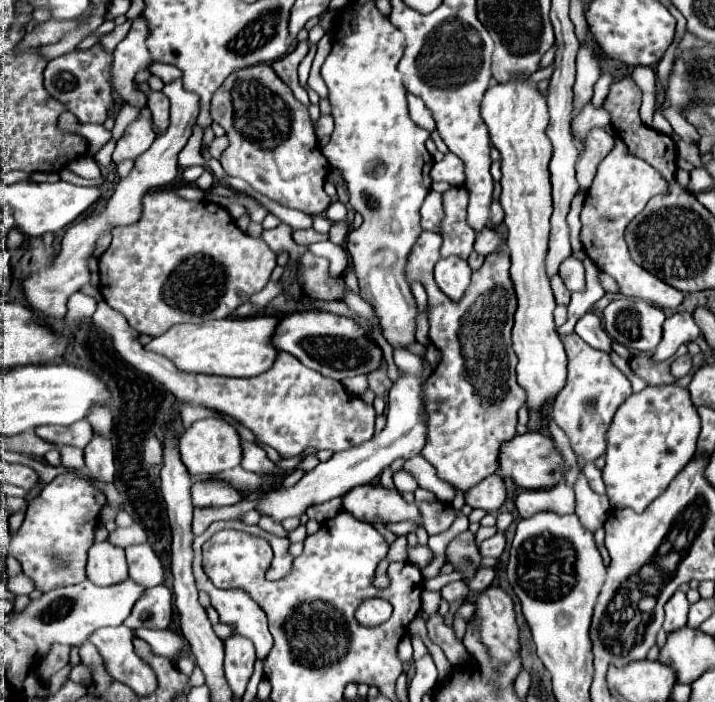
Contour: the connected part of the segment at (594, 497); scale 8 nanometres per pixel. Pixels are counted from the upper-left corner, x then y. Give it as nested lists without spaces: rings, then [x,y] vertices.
[[[578,457],[578,479],[574,483],[574,493],[576,493],[576,515],[580,517],[582,525],[588,531],[596,531],[598,527],[604,525],[604,521],[608,519],[608,511],[610,511],[610,501],[606,495],[598,495],[590,489],[586,477],[582,475],[582,467],[586,465],[584,459]]]

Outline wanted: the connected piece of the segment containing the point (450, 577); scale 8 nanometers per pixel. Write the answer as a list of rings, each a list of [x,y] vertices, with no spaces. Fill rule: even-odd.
[[[453,571],[450,574],[439,574],[435,578],[424,581],[424,589],[429,591],[440,591],[446,584],[462,579],[459,571]]]

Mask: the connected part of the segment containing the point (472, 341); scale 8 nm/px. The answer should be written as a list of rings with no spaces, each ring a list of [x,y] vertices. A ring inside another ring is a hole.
[[[422,231],[410,257],[406,275],[412,281],[420,281],[428,293],[428,317],[430,317],[430,341],[442,351],[442,363],[428,377],[424,387],[424,403],[428,413],[428,441],[422,455],[436,467],[440,479],[448,481],[462,493],[468,493],[470,487],[498,471],[498,453],[500,447],[514,439],[518,425],[518,409],[526,403],[526,391],[516,381],[516,363],[518,357],[512,349],[512,323],[516,311],[516,293],[510,279],[510,259],[506,253],[490,253],[484,265],[472,273],[472,285],[462,297],[454,303],[436,287],[432,269],[440,259],[442,237],[432,231]]]

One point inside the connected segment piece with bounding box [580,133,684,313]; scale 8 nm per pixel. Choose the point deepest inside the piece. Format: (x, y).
(624, 184)

